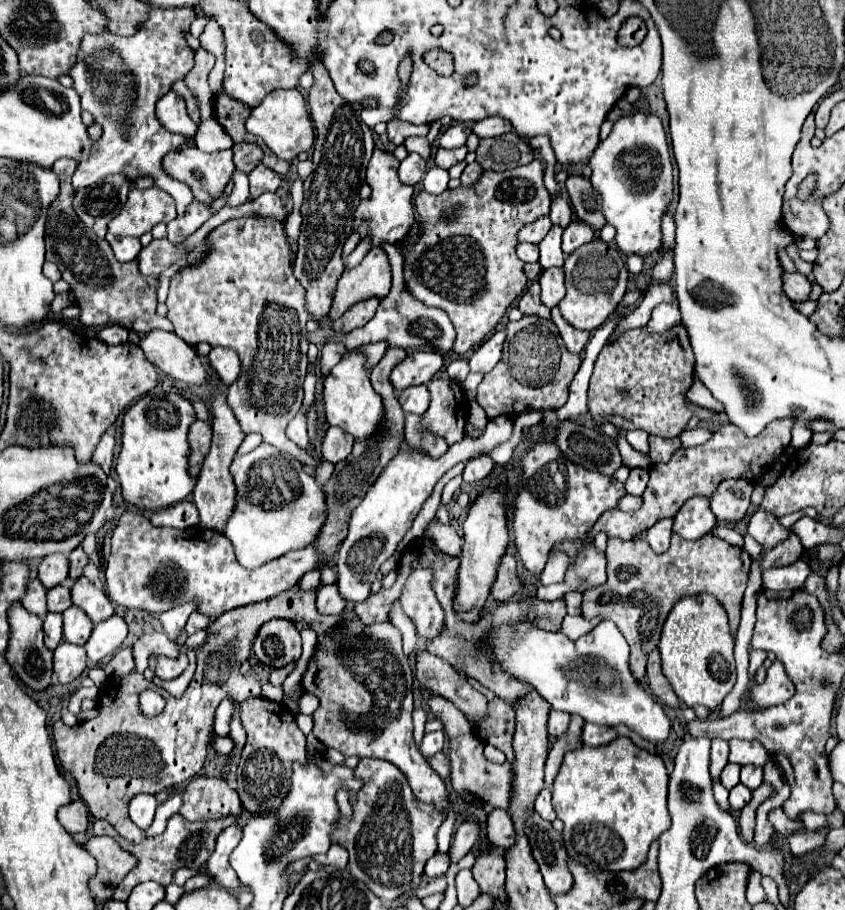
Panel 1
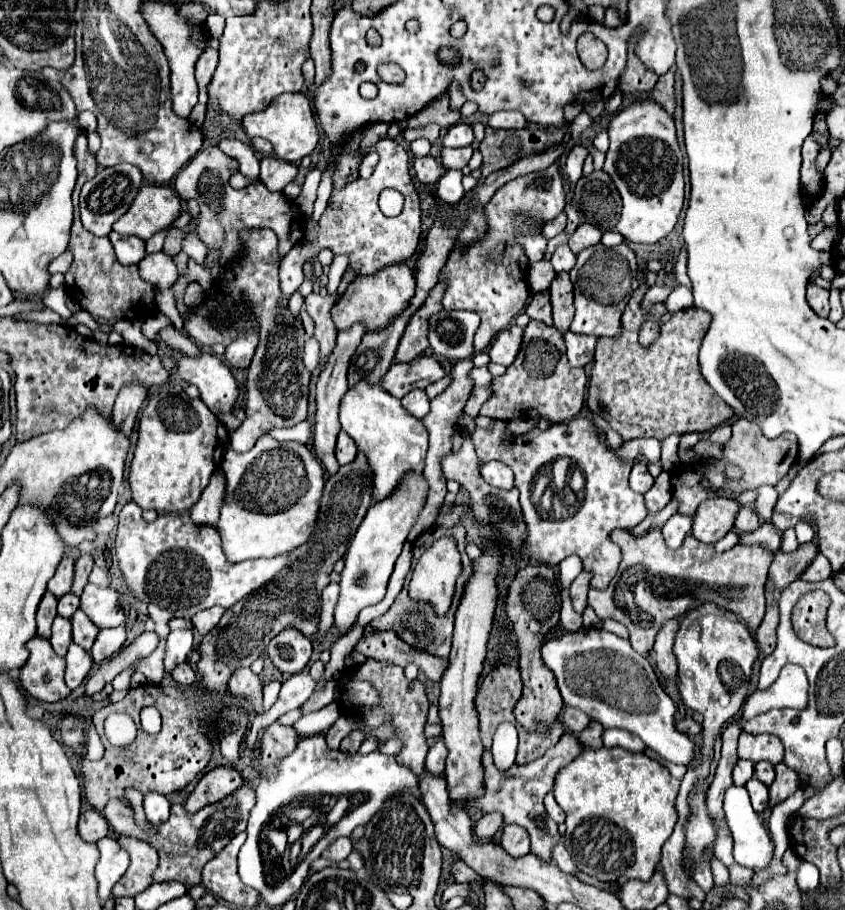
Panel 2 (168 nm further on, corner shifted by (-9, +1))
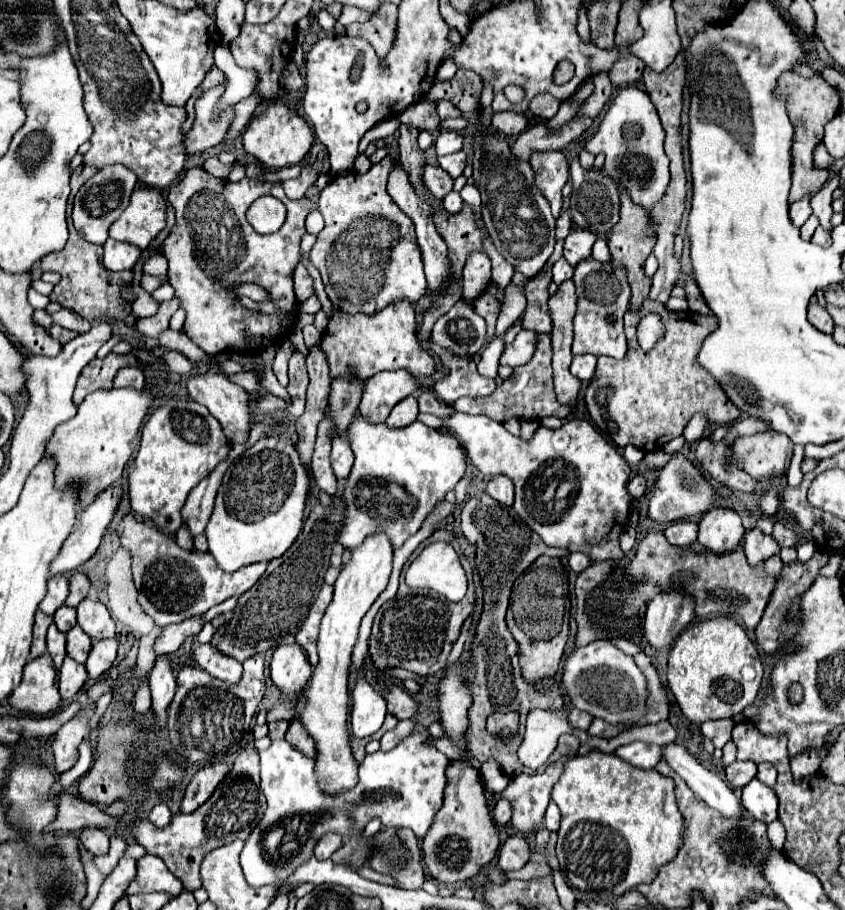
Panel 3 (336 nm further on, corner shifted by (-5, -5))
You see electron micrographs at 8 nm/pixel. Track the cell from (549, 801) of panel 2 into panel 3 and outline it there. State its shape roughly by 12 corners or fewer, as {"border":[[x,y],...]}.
{"border":[[552,800],[544,824],[550,832],[560,828],[560,810]]}

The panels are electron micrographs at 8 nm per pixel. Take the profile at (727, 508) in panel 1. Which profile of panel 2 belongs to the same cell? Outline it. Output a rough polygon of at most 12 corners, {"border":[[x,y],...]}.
{"border":[[742,506],[734,528],[742,534],[760,528],[756,512]]}

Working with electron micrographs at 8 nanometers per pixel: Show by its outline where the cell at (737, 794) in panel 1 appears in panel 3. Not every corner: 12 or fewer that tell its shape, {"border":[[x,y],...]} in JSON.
{"border":[[760,780],[742,788],[748,814],[764,824],[776,820],[778,800]]}

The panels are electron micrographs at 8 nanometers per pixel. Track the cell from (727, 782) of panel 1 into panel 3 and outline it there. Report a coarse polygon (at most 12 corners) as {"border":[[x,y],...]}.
{"border":[[734,762],[726,772],[728,784],[740,790],[756,776],[754,762]]}

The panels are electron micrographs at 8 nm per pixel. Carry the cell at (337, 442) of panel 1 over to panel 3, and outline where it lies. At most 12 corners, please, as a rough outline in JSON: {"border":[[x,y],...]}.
{"border":[[334,438],[330,462],[336,478],[348,478],[352,452],[346,438]]}

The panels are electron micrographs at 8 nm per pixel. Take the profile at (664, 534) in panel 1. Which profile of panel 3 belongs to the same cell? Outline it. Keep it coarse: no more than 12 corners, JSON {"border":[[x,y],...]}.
{"border":[[690,520],[666,526],[664,536],[672,546],[692,544],[698,524]]}

